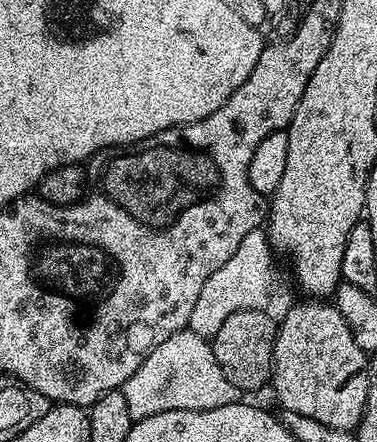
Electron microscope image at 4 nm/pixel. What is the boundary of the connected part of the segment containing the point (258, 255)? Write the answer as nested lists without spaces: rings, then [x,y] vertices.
[[[263,230],[246,233],[238,249],[234,249],[234,254],[211,277],[206,277],[202,293],[198,293],[198,301],[190,312],[187,330],[211,340],[212,335],[218,333],[220,326],[232,314],[242,309],[268,311],[272,303],[272,258],[274,255],[270,250],[268,236]]]

